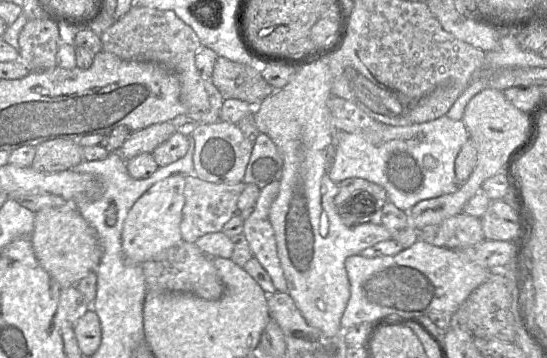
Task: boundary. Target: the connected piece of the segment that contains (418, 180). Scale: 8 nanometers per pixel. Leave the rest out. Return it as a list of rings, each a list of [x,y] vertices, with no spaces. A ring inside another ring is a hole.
[[[447,115],[408,126],[392,126],[375,120],[360,132],[339,133],[329,176],[337,184],[349,178],[362,178],[376,183],[386,190],[389,202],[398,209],[407,211],[420,201],[453,193],[460,187],[455,176],[455,160],[469,138],[463,120],[452,120]]]

